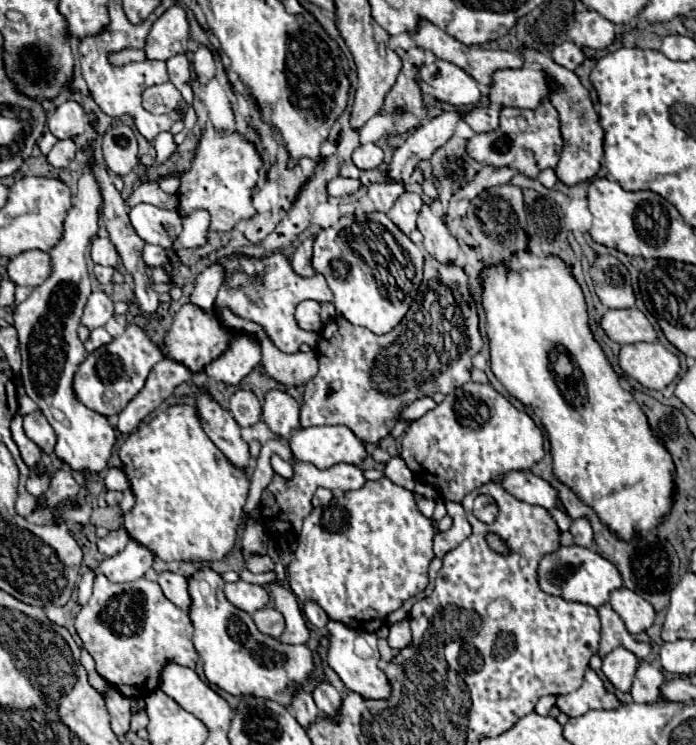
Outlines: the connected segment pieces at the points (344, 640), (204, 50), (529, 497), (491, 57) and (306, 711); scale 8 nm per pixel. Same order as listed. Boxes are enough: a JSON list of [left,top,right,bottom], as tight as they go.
[[327,619,391,699],[193,45,215,85],[499,471,557,509],[409,19,523,89],[291,689,319,729]]

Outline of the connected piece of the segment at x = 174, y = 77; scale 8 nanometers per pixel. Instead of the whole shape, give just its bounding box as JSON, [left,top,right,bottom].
[167,55,193,105]

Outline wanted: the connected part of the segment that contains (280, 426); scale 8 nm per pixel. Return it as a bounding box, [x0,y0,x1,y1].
[263,391,299,437]

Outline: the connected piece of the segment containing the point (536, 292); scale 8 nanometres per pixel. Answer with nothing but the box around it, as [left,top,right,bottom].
[483,251,675,539]

